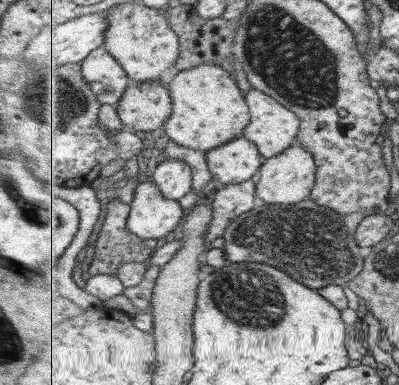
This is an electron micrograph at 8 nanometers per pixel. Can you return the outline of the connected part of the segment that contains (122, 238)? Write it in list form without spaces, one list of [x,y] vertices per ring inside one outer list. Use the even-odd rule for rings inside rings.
[[[119,198],[112,199],[107,204],[107,212],[102,227],[95,240],[95,254],[89,266],[88,272],[95,274],[117,275],[119,266],[125,262],[147,263],[149,258],[158,250],[157,240],[145,240],[137,236],[128,227],[128,218],[131,206],[122,202]]]

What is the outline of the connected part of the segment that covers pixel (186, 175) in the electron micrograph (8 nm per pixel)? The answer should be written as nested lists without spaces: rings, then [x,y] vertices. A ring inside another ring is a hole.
[[[163,160],[154,170],[152,178],[165,198],[181,200],[193,191],[192,167],[183,160]]]

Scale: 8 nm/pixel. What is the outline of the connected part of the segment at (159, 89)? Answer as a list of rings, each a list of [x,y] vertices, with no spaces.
[[[161,80],[133,81],[116,105],[124,124],[142,132],[153,132],[165,126],[173,108],[168,84]]]

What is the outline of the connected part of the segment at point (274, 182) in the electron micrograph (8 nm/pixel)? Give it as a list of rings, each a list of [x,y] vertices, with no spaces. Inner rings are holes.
[[[299,140],[283,154],[264,161],[257,174],[257,196],[267,204],[295,204],[306,200],[313,192],[319,176],[316,157],[301,146]]]

